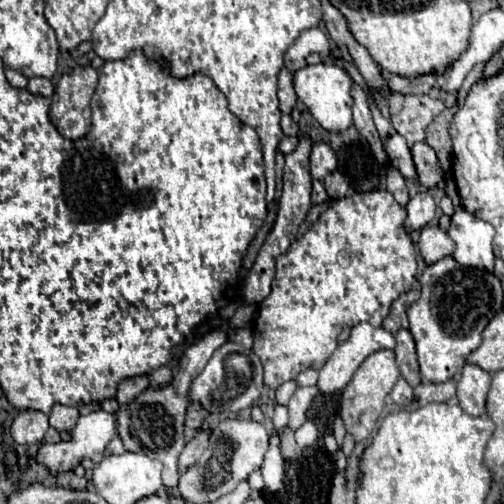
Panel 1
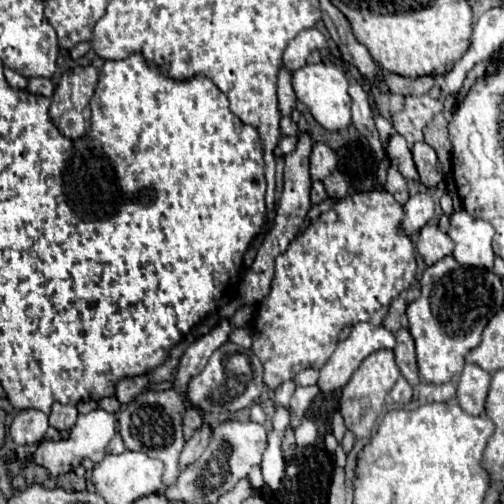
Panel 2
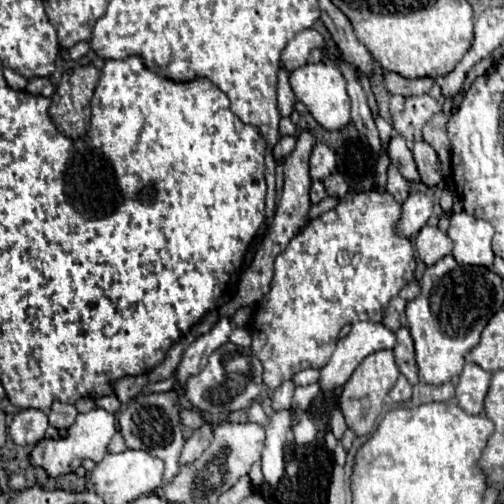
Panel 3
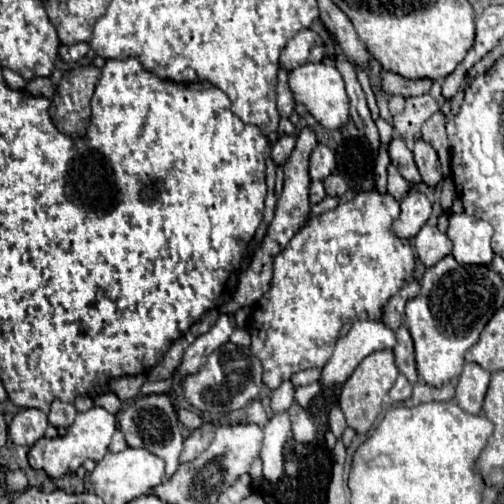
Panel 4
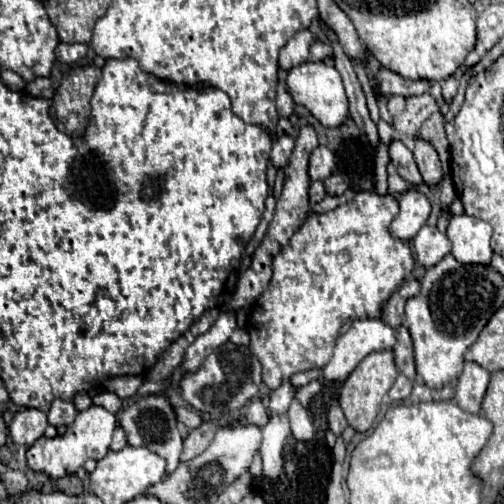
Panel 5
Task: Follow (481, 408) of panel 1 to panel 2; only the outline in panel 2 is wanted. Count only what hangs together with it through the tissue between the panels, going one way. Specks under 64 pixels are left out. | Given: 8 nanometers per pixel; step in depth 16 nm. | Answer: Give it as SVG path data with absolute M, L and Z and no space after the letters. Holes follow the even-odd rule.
M476 364L464 366L458 388L456 388L456 398L464 412L468 412L472 416L484 414L490 380L492 380L492 376L488 372L484 372L480 366L476 366Z

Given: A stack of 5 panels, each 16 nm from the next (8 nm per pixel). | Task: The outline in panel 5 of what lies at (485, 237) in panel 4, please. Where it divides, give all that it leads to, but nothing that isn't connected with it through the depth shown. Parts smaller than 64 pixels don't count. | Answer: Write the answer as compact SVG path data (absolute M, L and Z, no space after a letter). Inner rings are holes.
M468 214L452 216L450 226L446 230L452 240L452 256L460 264L484 264L488 266L492 260L492 226L484 220L478 220Z

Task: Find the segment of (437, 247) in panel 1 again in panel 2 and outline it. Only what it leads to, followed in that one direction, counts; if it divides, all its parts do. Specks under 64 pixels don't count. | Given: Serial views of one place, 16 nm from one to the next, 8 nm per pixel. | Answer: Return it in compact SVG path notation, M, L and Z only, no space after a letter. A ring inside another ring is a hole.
M424 226L420 230L416 248L428 266L454 252L452 238L446 232L442 232L438 226Z

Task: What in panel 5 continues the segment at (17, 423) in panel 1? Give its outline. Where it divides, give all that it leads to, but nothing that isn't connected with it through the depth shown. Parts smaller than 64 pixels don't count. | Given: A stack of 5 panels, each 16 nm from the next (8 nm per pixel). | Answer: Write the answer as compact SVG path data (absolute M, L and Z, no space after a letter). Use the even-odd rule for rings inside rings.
M24 408L24 410L16 412L16 416L12 418L12 422L8 426L8 432L16 444L32 446L38 438L44 436L46 426L48 426L48 418L42 410Z

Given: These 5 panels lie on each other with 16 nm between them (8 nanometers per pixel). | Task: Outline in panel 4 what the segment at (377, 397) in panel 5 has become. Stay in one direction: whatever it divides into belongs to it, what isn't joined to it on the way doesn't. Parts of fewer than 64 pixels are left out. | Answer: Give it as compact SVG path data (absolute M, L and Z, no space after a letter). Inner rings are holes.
M380 350L380 352L372 352L370 356L366 356L358 368L352 372L352 376L348 378L348 382L342 386L342 394L340 394L340 408L346 416L348 426L356 432L356 434L368 434L370 428L374 426L380 410L382 410L382 400L384 396L390 392L390 388L394 386L396 378L398 378L398 368L394 364L394 352L392 350Z

